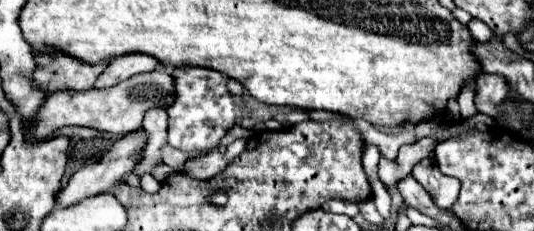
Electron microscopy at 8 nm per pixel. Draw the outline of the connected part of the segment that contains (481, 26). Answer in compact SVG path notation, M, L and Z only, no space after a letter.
M473 20L473 22L469 22L467 26L471 28L471 34L473 34L473 38L477 38L479 42L489 42L489 40L495 36L495 34L489 30L489 26L487 26L485 22Z

